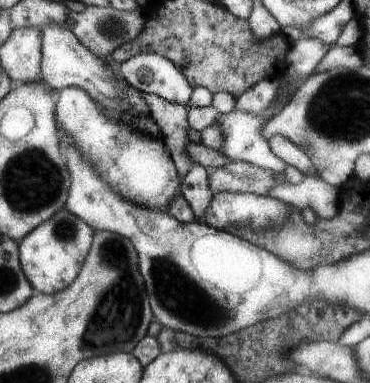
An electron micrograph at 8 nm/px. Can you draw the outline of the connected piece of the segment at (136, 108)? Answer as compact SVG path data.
M51 22L42 24L38 29L42 42L40 75L46 87L61 92L64 88L76 86L83 89L97 104L113 113L127 110L129 117L149 114L149 107L144 103L141 93L119 79L105 59L90 53L63 24Z

